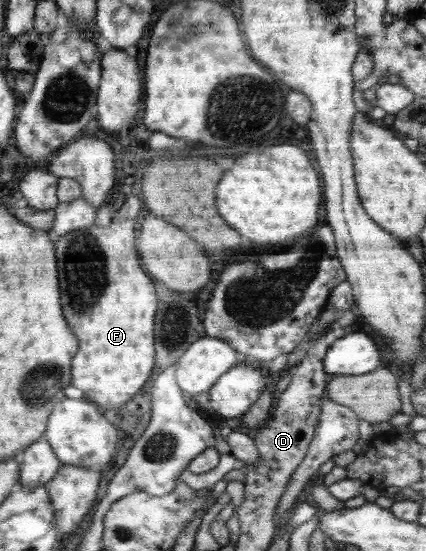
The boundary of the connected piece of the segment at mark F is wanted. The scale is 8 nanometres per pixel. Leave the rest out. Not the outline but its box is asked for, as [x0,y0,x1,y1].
[54,196,158,406]

